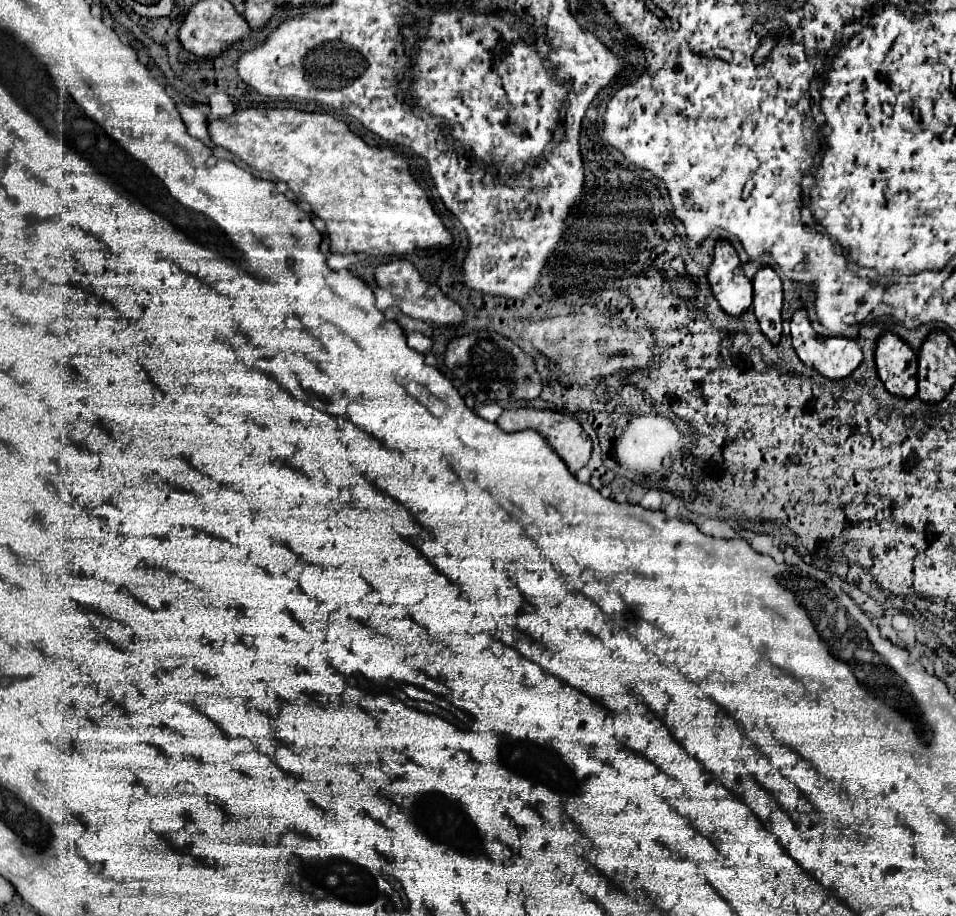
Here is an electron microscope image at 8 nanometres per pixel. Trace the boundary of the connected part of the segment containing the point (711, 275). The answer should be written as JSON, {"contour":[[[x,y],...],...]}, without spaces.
{"contour":[[[717,240],[707,278],[713,296],[727,314],[739,316],[751,306],[753,286],[751,280],[743,274],[741,260],[729,240]]]}

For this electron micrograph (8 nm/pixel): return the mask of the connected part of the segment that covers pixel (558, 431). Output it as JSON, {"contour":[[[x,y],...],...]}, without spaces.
{"contour":[[[517,408],[517,410],[503,410],[503,414],[497,418],[497,426],[505,432],[519,432],[519,430],[527,430],[533,428],[537,432],[541,432],[543,436],[547,436],[549,444],[553,446],[553,450],[565,460],[567,468],[575,474],[579,468],[583,468],[589,462],[589,454],[591,454],[591,440],[587,436],[587,432],[581,428],[581,424],[577,420],[573,420],[571,416],[565,416],[561,412],[553,412],[553,410],[541,410],[541,408]]]}

